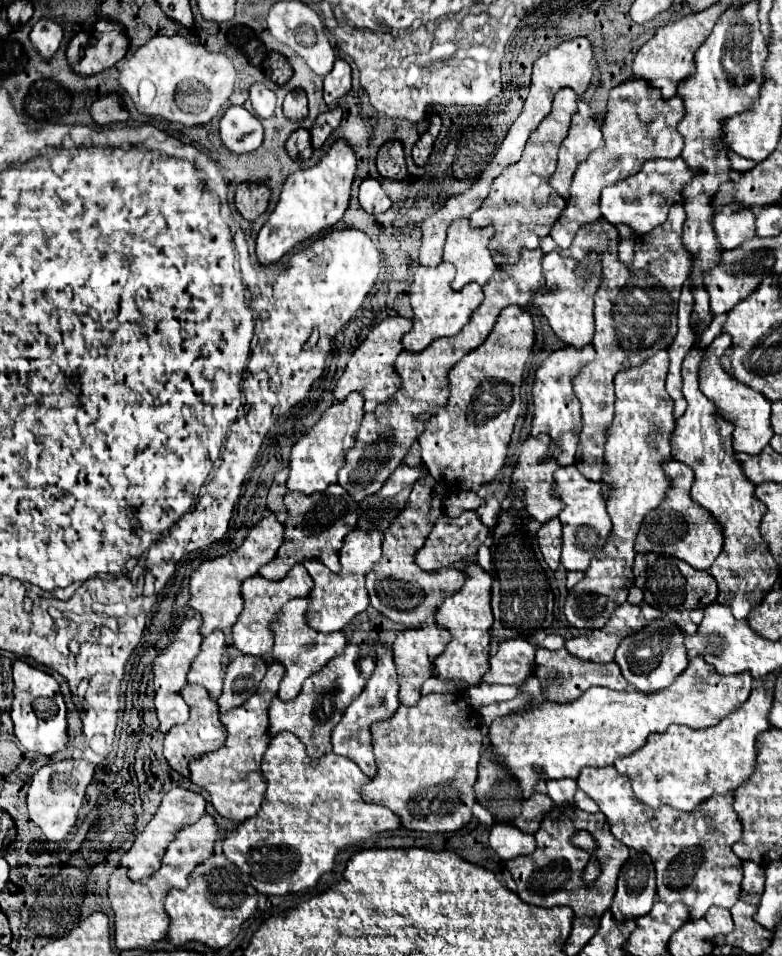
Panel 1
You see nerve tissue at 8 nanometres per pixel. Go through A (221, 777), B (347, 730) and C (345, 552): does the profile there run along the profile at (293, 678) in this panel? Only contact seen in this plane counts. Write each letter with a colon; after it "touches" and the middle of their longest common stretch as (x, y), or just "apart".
A: touches (285, 672)
B: apart
C: touches (312, 626)

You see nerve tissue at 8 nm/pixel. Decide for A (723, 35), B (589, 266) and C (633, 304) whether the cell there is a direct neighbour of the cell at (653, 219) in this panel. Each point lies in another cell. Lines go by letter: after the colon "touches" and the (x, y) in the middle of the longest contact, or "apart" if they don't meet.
A: touches (690, 177)
B: apart
C: touches (657, 226)

